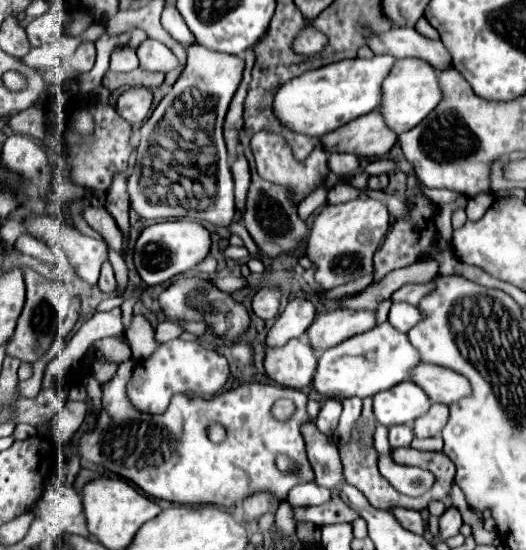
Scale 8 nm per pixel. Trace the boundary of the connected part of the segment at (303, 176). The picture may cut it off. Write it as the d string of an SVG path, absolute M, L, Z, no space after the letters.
M260 131L252 137L252 151L254 151L254 157L256 157L256 169L258 169L260 177L264 177L268 181L278 181L278 183L294 189L294 193L296 193L294 201L296 203L300 203L328 175L328 153L322 149L322 145L314 147L314 151L304 161L297 163L292 149L284 140L284 137L278 135L278 133L272 133L272 131Z

